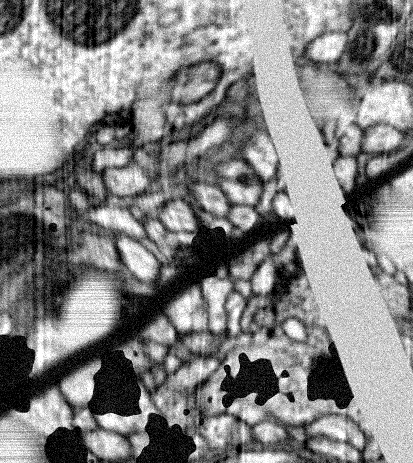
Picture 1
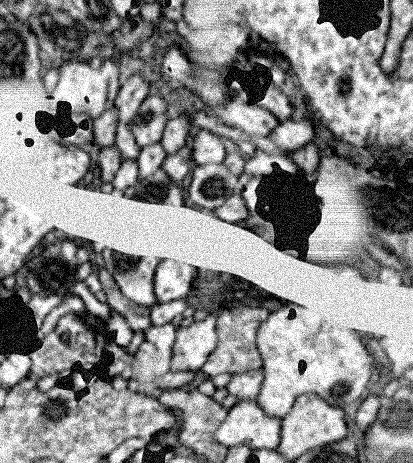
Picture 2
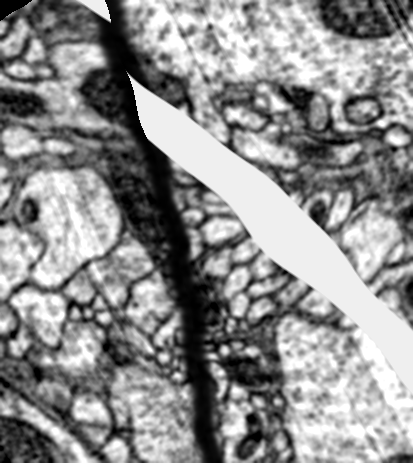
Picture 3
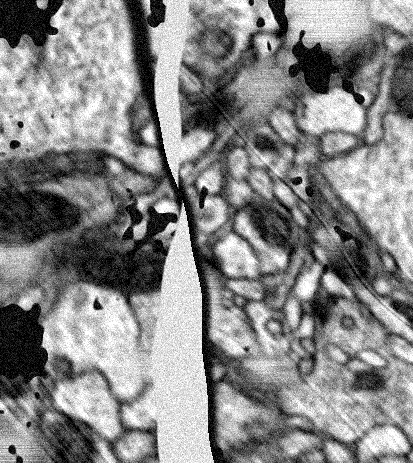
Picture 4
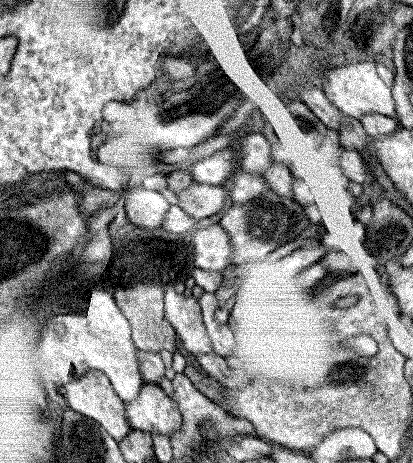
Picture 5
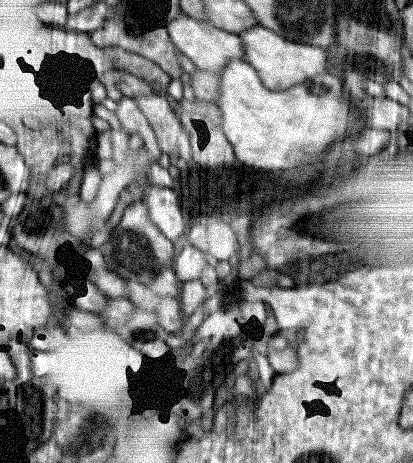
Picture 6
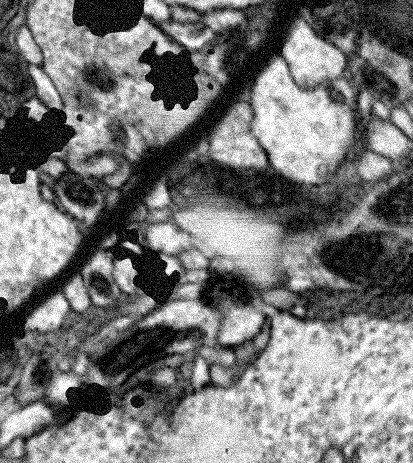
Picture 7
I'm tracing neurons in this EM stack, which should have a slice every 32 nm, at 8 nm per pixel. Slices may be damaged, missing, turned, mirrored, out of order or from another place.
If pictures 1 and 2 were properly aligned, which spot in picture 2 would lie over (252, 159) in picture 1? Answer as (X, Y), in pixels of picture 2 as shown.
(142, 96)

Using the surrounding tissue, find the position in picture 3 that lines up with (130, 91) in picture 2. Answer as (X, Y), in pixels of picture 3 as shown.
(346, 200)

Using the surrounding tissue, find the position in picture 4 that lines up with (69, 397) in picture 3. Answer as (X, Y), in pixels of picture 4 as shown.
(269, 448)

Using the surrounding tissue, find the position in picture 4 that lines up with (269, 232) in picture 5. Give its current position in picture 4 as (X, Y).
(278, 238)

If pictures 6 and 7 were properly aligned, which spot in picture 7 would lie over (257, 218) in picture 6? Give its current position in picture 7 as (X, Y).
(291, 235)

